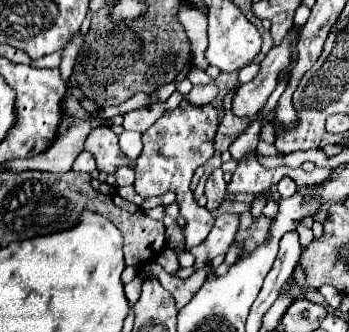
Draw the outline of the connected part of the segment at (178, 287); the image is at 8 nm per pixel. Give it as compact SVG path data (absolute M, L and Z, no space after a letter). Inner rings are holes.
M155 260L145 263L144 266L149 268L152 272L155 272L159 284L161 284L165 290L169 290L169 292L173 294L177 310L181 310L181 308L195 296L195 292L201 288L203 280L207 280L207 276L209 276L209 272L211 272L211 262L209 262L209 266L199 268L191 278L179 280L179 278L167 274Z

